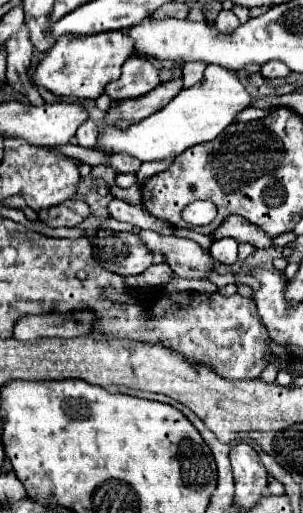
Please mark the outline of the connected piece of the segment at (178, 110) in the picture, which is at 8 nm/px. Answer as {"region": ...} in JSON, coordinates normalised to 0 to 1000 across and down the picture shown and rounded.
{"region":[[[683,127],[670,162],[604,173],[531,216],[505,220],[498,228],[479,228],[465,240],[439,240],[419,251],[393,251],[386,244],[353,244],[307,290],[340,298],[413,298],[452,306],[459,314],[571,310],[650,279],[703,275],[749,244],[776,236],[776,224],[795,212],[822,209],[822,201],[828,185],[782,154],[782,142],[736,135],[723,127]]]}

